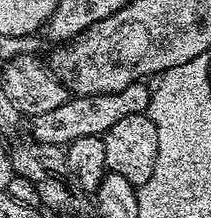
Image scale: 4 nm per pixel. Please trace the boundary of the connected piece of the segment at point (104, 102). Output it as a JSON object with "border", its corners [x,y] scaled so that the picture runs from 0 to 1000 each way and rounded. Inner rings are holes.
{"border":[[[645,376],[602,385],[602,404],[564,422],[336,440],[313,468],[280,477],[280,495],[256,495],[246,514],[204,514],[204,532],[166,532],[147,546],[152,647],[318,679],[393,624],[483,628],[540,569],[564,569],[583,532],[692,518],[706,500],[711,427],[711,399],[687,376]]]}

